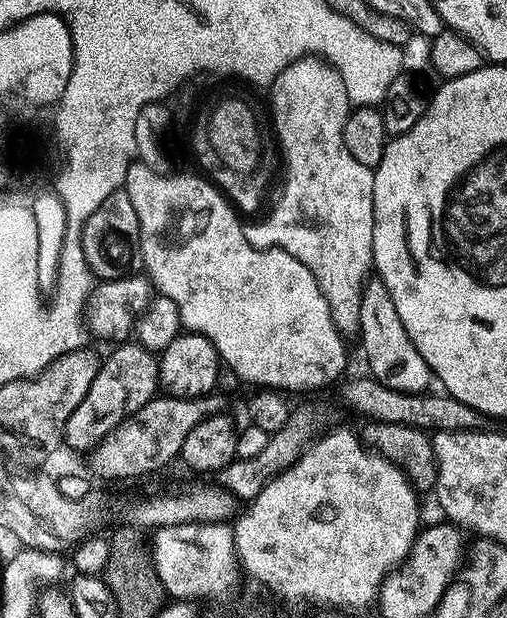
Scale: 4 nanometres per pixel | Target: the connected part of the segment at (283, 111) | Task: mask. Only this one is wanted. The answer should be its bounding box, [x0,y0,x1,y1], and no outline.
[253,55,374,335]

